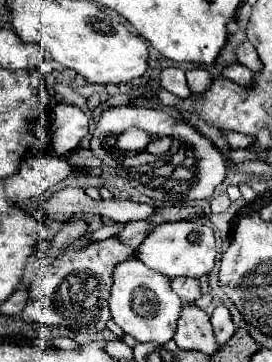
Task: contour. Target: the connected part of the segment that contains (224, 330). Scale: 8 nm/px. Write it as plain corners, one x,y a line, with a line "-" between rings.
219,304
219,306
213,310
213,314
211,314
211,324
213,324
213,334
215,334
217,346
225,346
225,344
229,342
229,338
233,336
235,326
233,326
233,322
231,322
229,310
227,310
223,304

